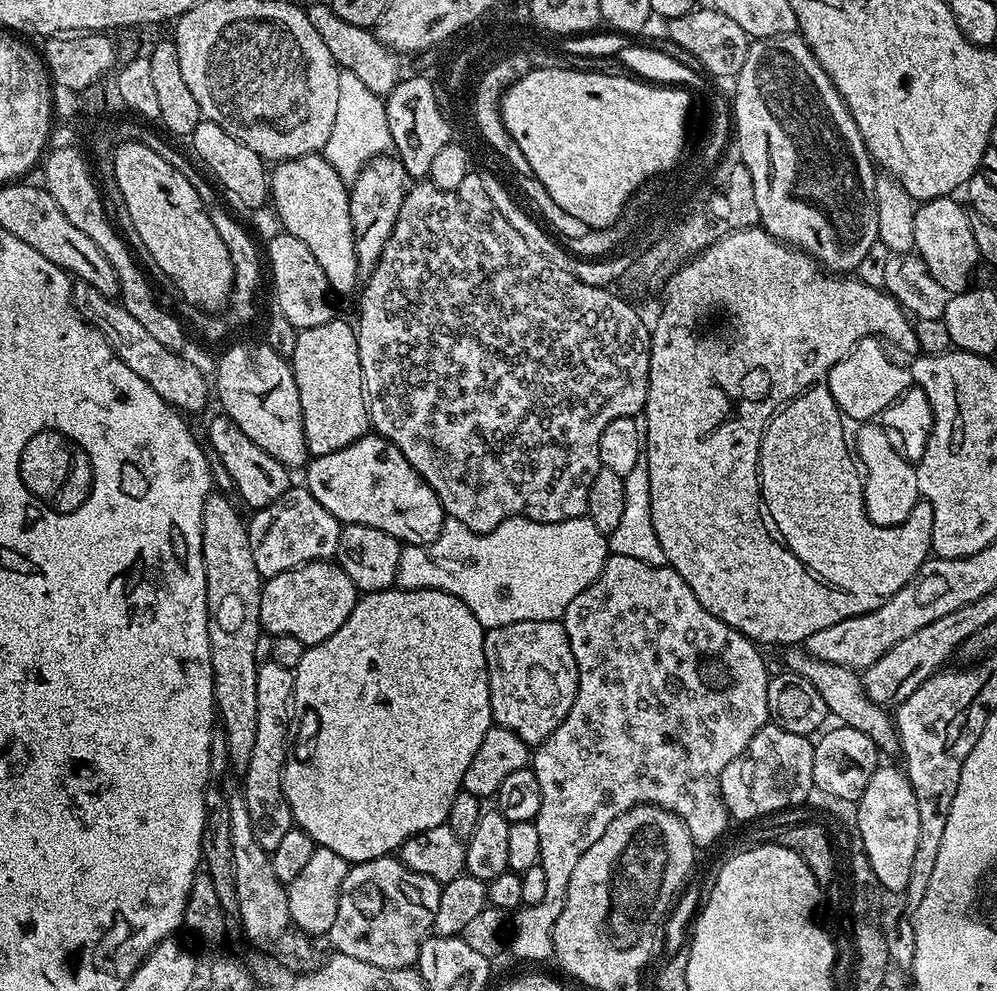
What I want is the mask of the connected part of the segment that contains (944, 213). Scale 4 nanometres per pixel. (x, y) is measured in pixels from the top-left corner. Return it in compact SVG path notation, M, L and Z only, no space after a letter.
M939 196L917 203L914 214L915 255L926 262L926 270L930 270L930 274L934 274L934 278L950 294L965 292L973 283L976 264L981 263L978 242L974 242L973 217L961 201L960 204L952 196Z

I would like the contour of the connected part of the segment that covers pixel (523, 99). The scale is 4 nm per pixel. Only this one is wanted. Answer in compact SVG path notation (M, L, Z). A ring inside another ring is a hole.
M569 66L566 69L540 69L533 68L527 72L521 80L515 80L503 93L500 102L500 116L503 120L503 129L507 133L507 139L515 145L518 150L522 150L526 162L530 164L530 170L534 176L549 192L550 198L562 206L566 213L572 214L579 221L584 222L589 230L603 230L611 228L624 215L624 207L631 195L642 187L653 177L659 177L667 173L667 168L675 169L681 159L680 151L684 148L684 123L688 120L688 96L685 89L675 86L657 86L651 82L645 82L631 75L614 76L607 72L595 70L585 70L586 72L575 72L575 67Z

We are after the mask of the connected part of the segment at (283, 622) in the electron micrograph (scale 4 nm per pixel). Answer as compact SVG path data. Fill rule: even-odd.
M315 560L309 564L298 566L294 570L286 570L277 576L267 577L260 589L260 626L271 636L289 636L298 638L306 646L311 646L330 638L346 618L350 618L350 610L354 610L358 599L358 589L354 582L344 573L339 564L327 560Z

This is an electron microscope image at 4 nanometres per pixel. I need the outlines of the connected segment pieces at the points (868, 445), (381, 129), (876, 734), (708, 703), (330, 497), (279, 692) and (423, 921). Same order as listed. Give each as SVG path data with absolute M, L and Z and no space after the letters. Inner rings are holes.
M866 422L858 430L857 436L854 436L854 447L865 470L863 485L864 508L867 510L867 516L875 525L883 528L900 525L909 517L921 499L916 467L907 460L897 448L891 435L881 425Z
M341 71L338 78L338 115L334 118L334 130L330 130L328 145L323 148L322 155L345 182L352 182L369 162L392 151L385 101L374 94L370 86L358 78L358 74Z
M800 646L785 647L783 652L783 667L789 672L806 678L810 682L810 686L814 686L814 690L818 690L818 694L822 694L829 713L835 719L837 716L840 719L837 721L843 727L862 730L862 734L869 736L881 753L894 752L896 754L900 752L900 735L896 733L895 719L890 715L887 707L875 704L869 698L864 689L861 673L857 669L834 666L832 662L822 662L811 656L809 652L805 652Z
M609 555L604 564L603 570L598 574L598 578L570 606L566 606L562 623L566 630L566 638L570 642L570 650L576 659L578 666L578 694L574 698L574 706L570 706L570 714L566 714L563 722L556 727L553 732L542 741L535 745L534 751L530 756L530 767L533 774L538 778L538 786L542 790L542 806L538 810L534 823L538 826L538 839L542 841L540 847L539 866L546 874L546 894L542 902L537 904L525 904L515 913L514 919L510 924L510 952L520 960L549 960L553 959L554 953L554 926L558 922L558 914L562 914L562 906L566 902L566 890L570 886L570 874L574 874L574 866L578 866L578 858L606 834L606 826L618 818L618 814L626 814L639 804L657 804L659 808L664 808L677 816L690 830L690 838L696 843L697 849L708 848L730 825L730 817L720 789L720 779L722 770L734 762L748 749L750 738L758 734L758 730L764 724L769 723L768 703L766 702L766 690L770 679L770 671L764 665L764 656L759 647L753 641L747 640L744 636L736 633L726 622L714 618L698 598L694 598L694 590L686 586L686 582L681 576L670 567L655 568L646 562L638 562L638 558L629 556ZM709 652L712 656L720 656L720 660L732 671L732 685L729 688L711 688L704 681L704 676L700 673L699 660Z
M369 434L342 450L334 450L334 454L312 456L306 465L307 472L308 492L314 494L314 498L318 498L318 502L322 502L322 506L326 506L326 510L330 510L341 525L374 526L374 530L390 534L401 545L429 544L440 536L446 517L438 494L434 494L434 490L430 490L428 483L410 466L402 450L398 450L398 446L391 444L384 436Z
M272 659L258 667L258 734L254 737L254 750L250 762L243 769L242 795L250 814L254 838L262 850L271 854L278 850L283 836L294 826L288 799L284 796L284 765L288 756L288 707L294 704L296 678L293 669L278 666Z
M395 855L352 864L342 882L338 918L334 918L327 939L332 940L335 951L373 966L411 968L422 942L432 932L441 887L432 876L410 870Z

